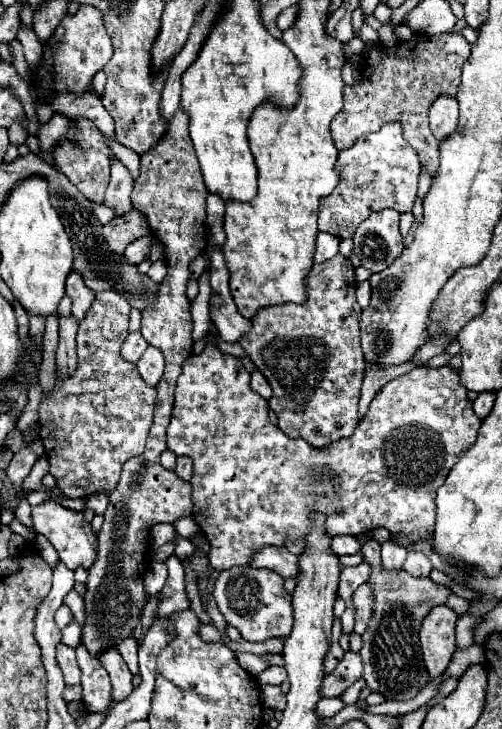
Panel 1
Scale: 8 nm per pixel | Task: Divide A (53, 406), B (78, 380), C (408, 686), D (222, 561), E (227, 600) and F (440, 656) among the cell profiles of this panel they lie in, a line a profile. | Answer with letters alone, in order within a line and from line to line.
A B
C
D
E
F

